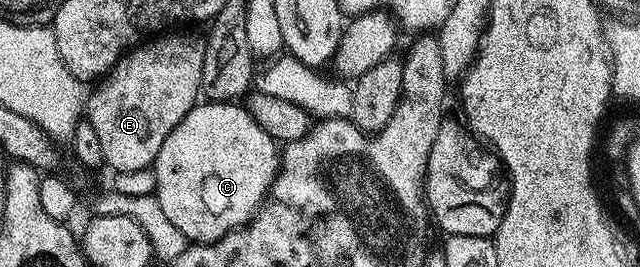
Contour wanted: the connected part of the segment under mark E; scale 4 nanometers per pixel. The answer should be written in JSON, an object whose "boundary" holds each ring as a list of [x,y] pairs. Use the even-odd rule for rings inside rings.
{"boundary":[[[170,34],[155,35],[124,52],[85,101],[85,119],[92,122],[100,138],[105,167],[114,172],[151,167],[164,138],[199,103],[206,45],[194,36],[166,35]]]}

